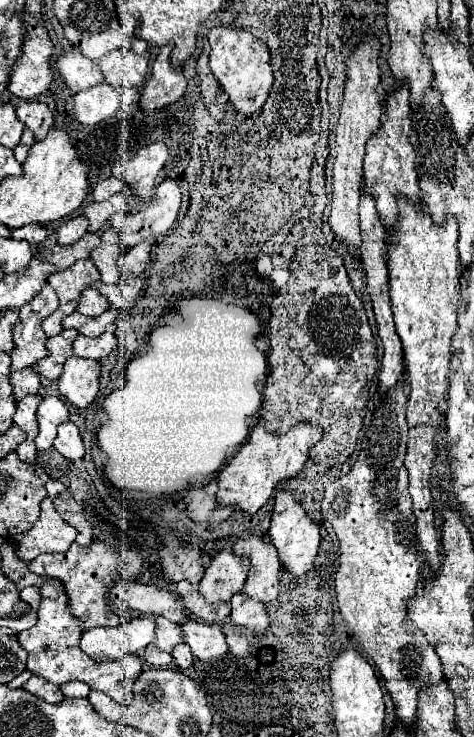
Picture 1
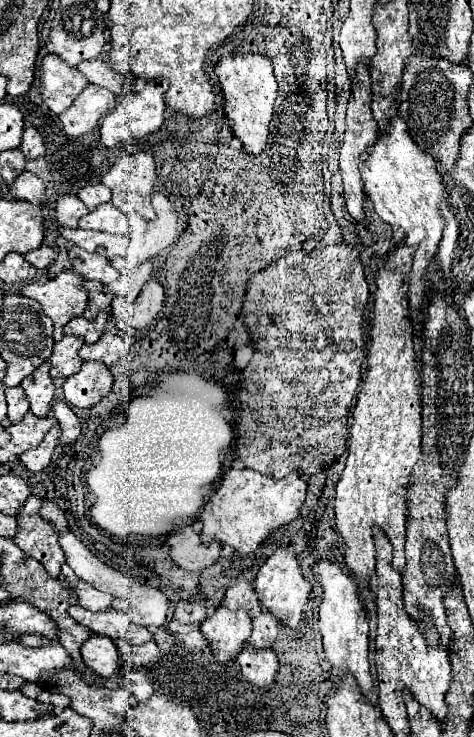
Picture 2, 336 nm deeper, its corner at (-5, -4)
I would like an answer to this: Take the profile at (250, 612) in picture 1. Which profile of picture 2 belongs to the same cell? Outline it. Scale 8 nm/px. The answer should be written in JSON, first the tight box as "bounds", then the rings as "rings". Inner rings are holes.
{"bounds":[236,645,278,687],"rings":[[[244,645],[236,661],[242,675],[258,687],[270,685],[278,671],[278,659],[272,649],[252,649],[252,645]]]}

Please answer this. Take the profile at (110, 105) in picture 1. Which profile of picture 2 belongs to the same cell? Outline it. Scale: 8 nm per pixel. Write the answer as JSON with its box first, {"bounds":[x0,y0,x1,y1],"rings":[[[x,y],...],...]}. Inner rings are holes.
{"bounds":[58,85,116,137],"rings":[[[88,85],[74,99],[74,103],[58,117],[64,125],[66,135],[80,137],[90,133],[102,121],[102,117],[114,107],[116,107],[116,99],[108,89],[98,85]]]}

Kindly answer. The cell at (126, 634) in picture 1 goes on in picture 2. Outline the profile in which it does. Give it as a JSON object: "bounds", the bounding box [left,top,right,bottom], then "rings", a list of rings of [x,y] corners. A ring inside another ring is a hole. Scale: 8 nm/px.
{"bounds":[82,635,120,677],"rings":[[[92,635],[82,645],[82,659],[88,669],[92,669],[96,675],[110,677],[120,667],[120,653],[112,639],[104,635]]]}

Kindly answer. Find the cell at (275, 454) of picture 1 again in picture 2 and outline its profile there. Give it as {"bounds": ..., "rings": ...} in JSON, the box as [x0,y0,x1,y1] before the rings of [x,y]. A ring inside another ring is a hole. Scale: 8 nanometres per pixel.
{"bounds":[200,469,308,553],"rings":[[[230,469],[222,479],[220,489],[200,513],[200,519],[204,523],[202,539],[210,541],[212,537],[216,537],[222,545],[230,545],[238,553],[254,553],[270,531],[298,517],[298,511],[306,499],[306,489],[308,485],[306,481],[302,481],[300,471],[290,473],[282,479],[274,479],[250,469]]]}

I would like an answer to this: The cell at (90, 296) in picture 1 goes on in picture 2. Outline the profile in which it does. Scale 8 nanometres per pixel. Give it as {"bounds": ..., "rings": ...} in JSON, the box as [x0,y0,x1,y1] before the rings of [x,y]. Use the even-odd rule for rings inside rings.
{"bounds":[84,281,110,319],"rings":[[[86,281],[84,287],[88,291],[88,309],[84,311],[84,317],[94,319],[100,311],[110,307],[110,295],[104,293],[104,285],[100,281]]]}

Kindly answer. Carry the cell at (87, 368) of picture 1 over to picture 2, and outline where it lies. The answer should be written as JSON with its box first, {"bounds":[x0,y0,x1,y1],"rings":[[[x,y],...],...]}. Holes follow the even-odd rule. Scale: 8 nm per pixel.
{"bounds":[64,361,112,407],"rings":[[[84,361],[82,369],[64,383],[64,397],[72,407],[92,407],[112,389],[112,375],[104,363]]]}

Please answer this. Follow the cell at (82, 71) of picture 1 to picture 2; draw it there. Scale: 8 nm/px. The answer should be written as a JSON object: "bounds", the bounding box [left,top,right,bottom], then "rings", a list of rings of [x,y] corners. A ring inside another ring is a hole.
{"bounds":[42,53,88,113],"rings":[[[50,53],[42,59],[42,99],[54,113],[62,113],[88,85],[88,79],[62,57]]]}

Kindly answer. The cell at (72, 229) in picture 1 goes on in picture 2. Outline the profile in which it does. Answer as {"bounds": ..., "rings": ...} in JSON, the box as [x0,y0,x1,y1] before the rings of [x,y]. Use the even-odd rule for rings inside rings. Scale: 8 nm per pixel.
{"bounds":[56,195,88,229],"rings":[[[64,195],[56,201],[56,221],[64,225],[64,229],[76,229],[78,219],[88,213],[86,205],[76,195]]]}

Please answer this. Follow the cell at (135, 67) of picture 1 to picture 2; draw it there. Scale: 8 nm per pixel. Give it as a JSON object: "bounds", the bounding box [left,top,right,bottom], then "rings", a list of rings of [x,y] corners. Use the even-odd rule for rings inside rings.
{"bounds":[78,59,126,95],"rings":[[[92,59],[92,61],[82,61],[78,65],[78,71],[86,75],[86,79],[94,85],[106,87],[108,91],[112,91],[114,95],[122,95],[124,85],[126,85],[126,77],[116,73],[106,61],[102,59]]]}

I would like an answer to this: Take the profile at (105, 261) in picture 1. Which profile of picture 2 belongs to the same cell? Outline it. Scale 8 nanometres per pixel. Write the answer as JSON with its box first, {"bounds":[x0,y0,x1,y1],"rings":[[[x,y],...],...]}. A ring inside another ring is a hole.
{"bounds":[68,247,118,283],"rings":[[[72,247],[68,251],[68,257],[72,261],[74,271],[78,271],[86,279],[96,279],[100,283],[112,283],[118,277],[114,267],[102,253],[88,253],[80,247]]]}

